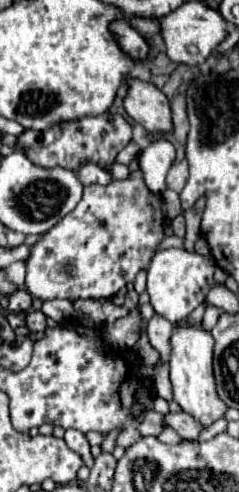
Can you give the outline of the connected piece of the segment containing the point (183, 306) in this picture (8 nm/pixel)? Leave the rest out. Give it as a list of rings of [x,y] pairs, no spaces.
[[[168,248],[156,252],[156,256],[148,266],[148,288],[146,288],[154,312],[164,316],[172,324],[188,318],[188,314],[198,304],[204,302],[208,290],[212,288],[214,270],[216,270],[216,262],[212,260],[212,256],[200,256],[184,248]]]

